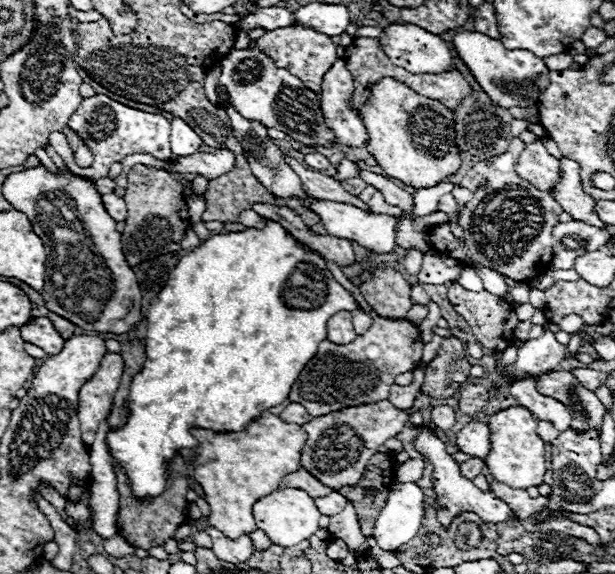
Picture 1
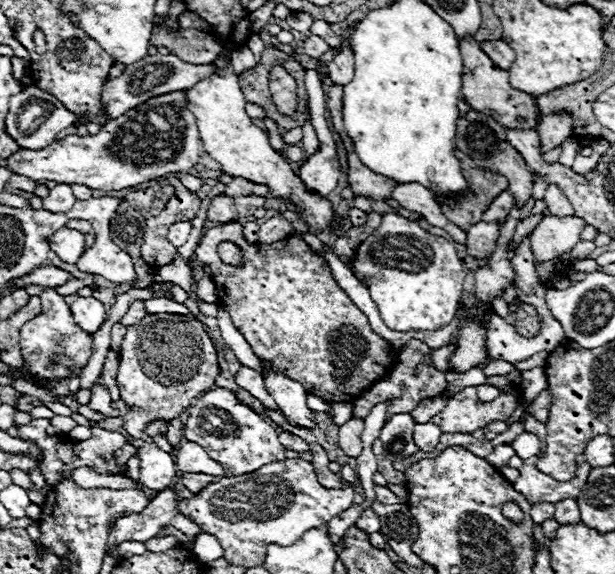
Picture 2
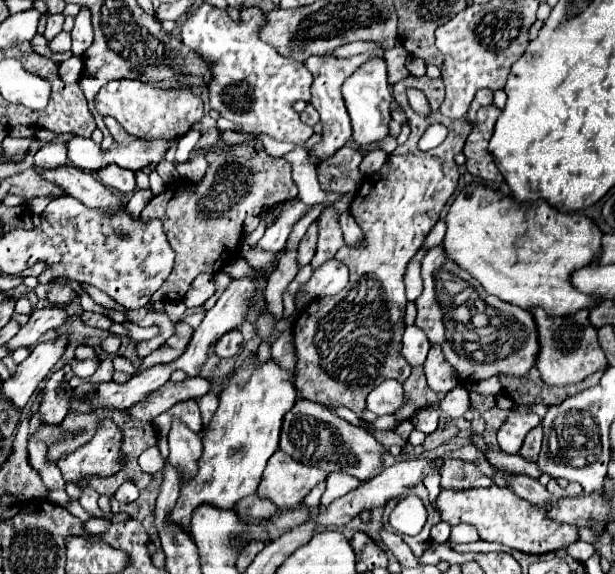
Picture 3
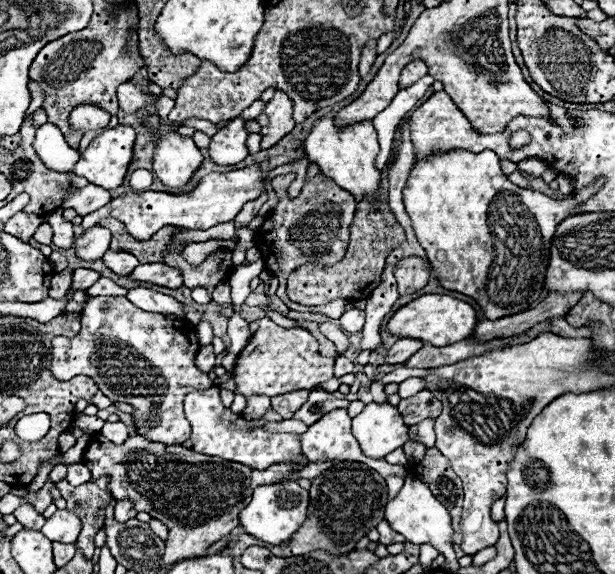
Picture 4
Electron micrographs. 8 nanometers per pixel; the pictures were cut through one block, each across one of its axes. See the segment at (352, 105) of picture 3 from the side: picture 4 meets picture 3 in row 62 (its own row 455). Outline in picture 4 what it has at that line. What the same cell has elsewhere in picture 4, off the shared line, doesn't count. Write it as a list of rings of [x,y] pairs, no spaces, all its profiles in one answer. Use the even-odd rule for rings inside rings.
[[[366,404],[364,410],[352,418],[352,434],[360,450],[368,458],[384,458],[400,448],[408,438],[408,426],[402,422],[398,410],[390,404]]]

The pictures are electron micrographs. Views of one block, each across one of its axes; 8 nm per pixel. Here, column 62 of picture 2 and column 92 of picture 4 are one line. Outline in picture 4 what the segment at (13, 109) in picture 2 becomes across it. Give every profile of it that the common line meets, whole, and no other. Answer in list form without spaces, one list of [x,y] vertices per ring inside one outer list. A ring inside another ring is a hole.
[[[90,104],[74,108],[74,112],[70,114],[70,128],[80,130],[80,132],[102,130],[108,126],[108,122],[110,122],[110,114],[102,108],[90,106]]]

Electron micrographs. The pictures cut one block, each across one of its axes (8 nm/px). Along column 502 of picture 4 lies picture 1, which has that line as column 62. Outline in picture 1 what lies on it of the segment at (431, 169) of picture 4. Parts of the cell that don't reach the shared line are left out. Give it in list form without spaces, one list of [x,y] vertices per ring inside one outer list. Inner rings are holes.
[[[36,166],[30,170],[10,174],[4,182],[2,194],[18,212],[24,212],[30,218],[34,232],[42,238],[46,250],[46,266],[48,266],[46,284],[42,292],[46,308],[84,330],[112,332],[112,334],[122,334],[132,330],[136,322],[142,318],[140,286],[134,270],[128,266],[124,258],[116,222],[106,214],[106,208],[96,188],[80,176],[62,174],[62,172],[50,174],[44,170],[44,166]]]

